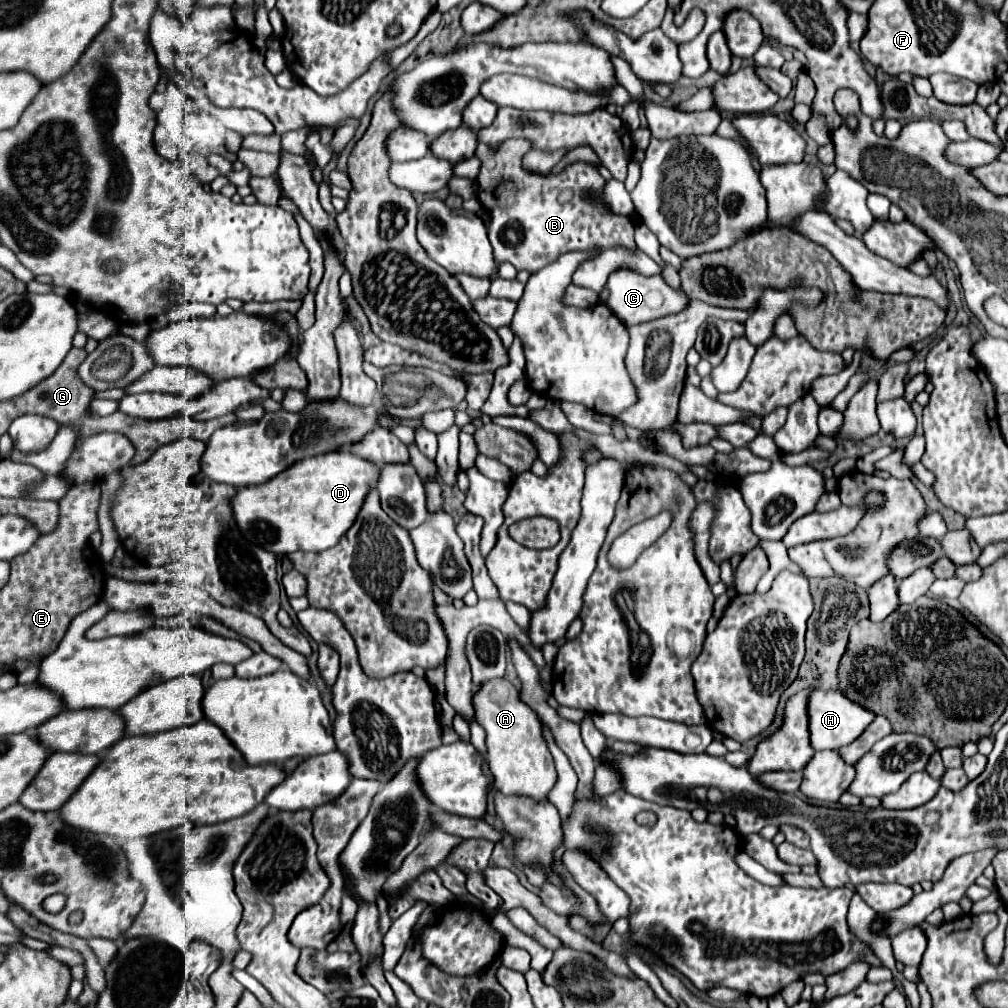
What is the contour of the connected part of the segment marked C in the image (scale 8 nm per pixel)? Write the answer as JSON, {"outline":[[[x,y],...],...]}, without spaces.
{"outline":[[[619,269],[615,273],[609,275],[607,287],[611,291],[611,297],[607,301],[609,309],[625,323],[625,325],[637,325],[649,319],[657,319],[657,317],[665,317],[665,315],[673,315],[673,313],[681,313],[683,309],[687,309],[689,305],[689,297],[683,295],[681,289],[671,289],[661,275],[653,275],[653,277],[645,277],[637,271],[629,271],[629,269]]]}

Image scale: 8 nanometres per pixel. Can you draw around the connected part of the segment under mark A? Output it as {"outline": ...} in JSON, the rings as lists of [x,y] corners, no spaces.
{"outline":[[[505,677],[481,685],[473,693],[473,709],[475,721],[487,733],[487,761],[495,777],[495,787],[505,795],[519,793],[533,799],[545,799],[557,781],[557,773],[537,713],[521,701],[521,693]]]}

